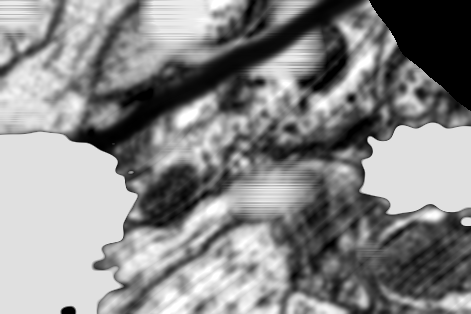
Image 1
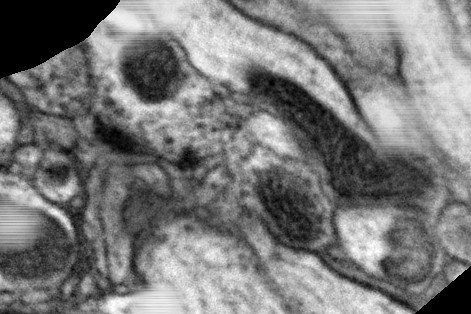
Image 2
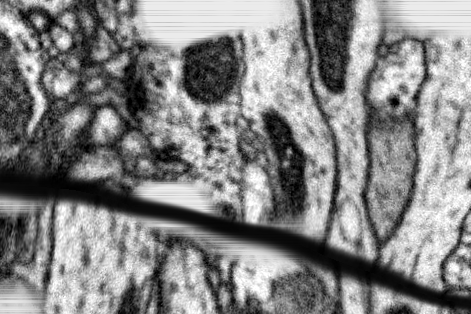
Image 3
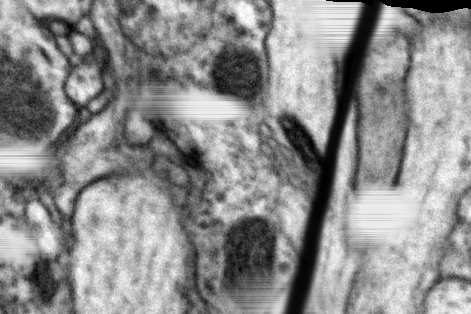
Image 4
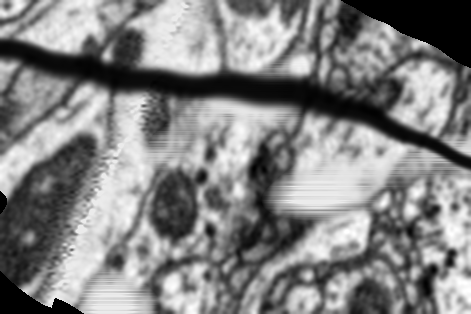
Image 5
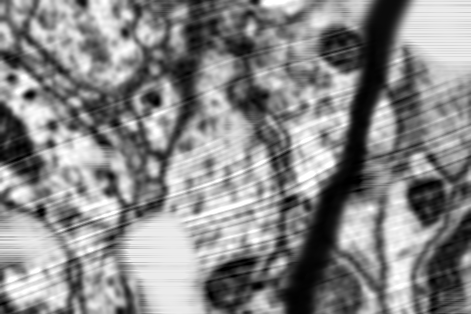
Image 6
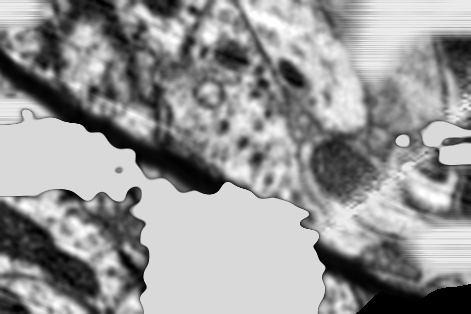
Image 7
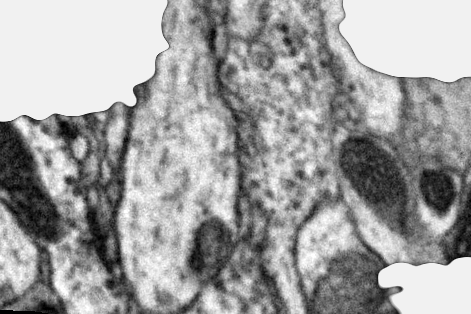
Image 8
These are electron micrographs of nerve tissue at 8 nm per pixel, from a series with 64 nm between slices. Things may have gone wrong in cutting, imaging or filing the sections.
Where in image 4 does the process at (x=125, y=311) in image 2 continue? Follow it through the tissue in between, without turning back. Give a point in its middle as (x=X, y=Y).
(x=48, y=234)

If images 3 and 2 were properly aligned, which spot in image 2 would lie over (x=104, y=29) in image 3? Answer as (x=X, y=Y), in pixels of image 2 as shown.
(x=55, y=117)

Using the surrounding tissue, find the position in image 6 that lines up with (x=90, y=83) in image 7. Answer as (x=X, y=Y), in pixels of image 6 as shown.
(x=181, y=14)

